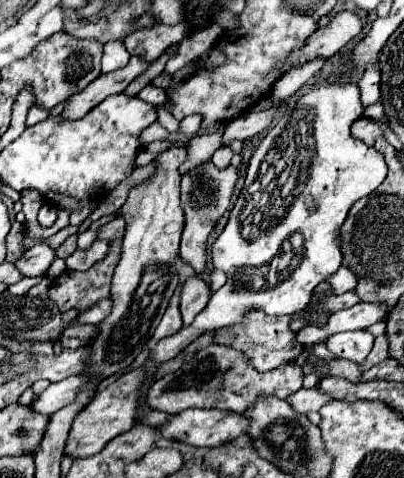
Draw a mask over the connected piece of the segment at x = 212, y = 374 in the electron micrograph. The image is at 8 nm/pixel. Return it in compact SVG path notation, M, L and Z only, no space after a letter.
M214 343L208 349L198 351L176 373L158 379L148 389L146 401L152 409L160 409L170 415L176 415L188 407L226 409L226 411L244 413L246 409L254 407L258 397L274 395L278 399L286 399L288 395L302 389L302 379L304 379L304 373L294 363L286 363L286 365L280 365L278 369L260 373L254 369L254 365L250 365L250 359L244 353L238 353L236 349Z

